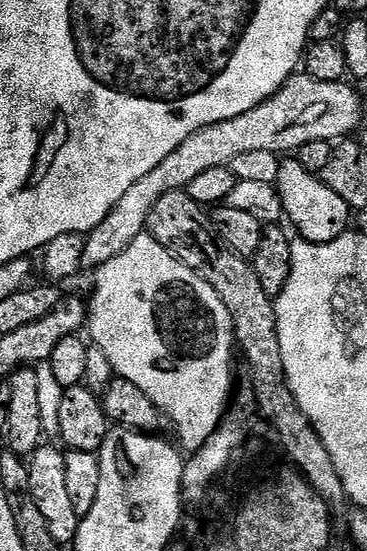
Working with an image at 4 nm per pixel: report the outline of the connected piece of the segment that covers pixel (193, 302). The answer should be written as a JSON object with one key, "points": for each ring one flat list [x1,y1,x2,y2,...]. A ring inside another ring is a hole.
{"points":[[147,232,140,234,138,240,134,240,134,244,130,244,130,248,126,248,126,252,121,252,120,255,114,256,114,260,106,260,106,264,102,264,95,271,95,274,96,287,92,290,92,302,90,298,86,323,87,333,92,333,91,341,98,348,102,348,102,352,106,352,115,377,130,380,130,384,142,388,142,392,146,392,146,396,150,396,150,400,154,400,154,404,160,409,161,415,167,421,168,418,172,421,172,426,176,429,177,439,175,438,175,441,185,451,188,449,188,452,194,452,198,448,202,448,202,444,206,444,206,440,210,440,210,436,220,427,220,422,224,419,226,407,230,402,230,395,234,390,234,385,232,386,234,335,230,312,226,312,226,304,222,304,218,292,214,292,214,288,210,288,210,284,206,284,206,280,202,280,202,276,196,274,190,267,180,262,171,251,163,247,158,240,152,238]]}

